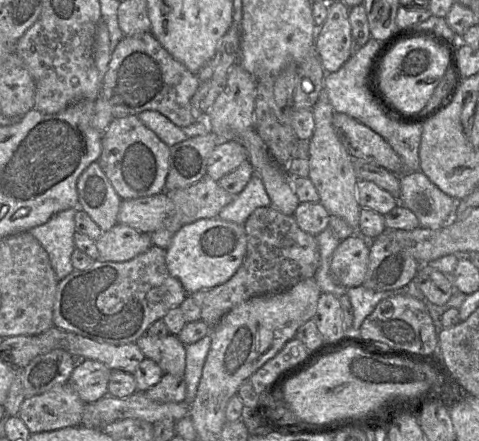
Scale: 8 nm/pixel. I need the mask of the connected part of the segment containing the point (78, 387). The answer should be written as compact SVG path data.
M79 359L68 383L85 403L95 402L108 395L111 370L103 363Z

